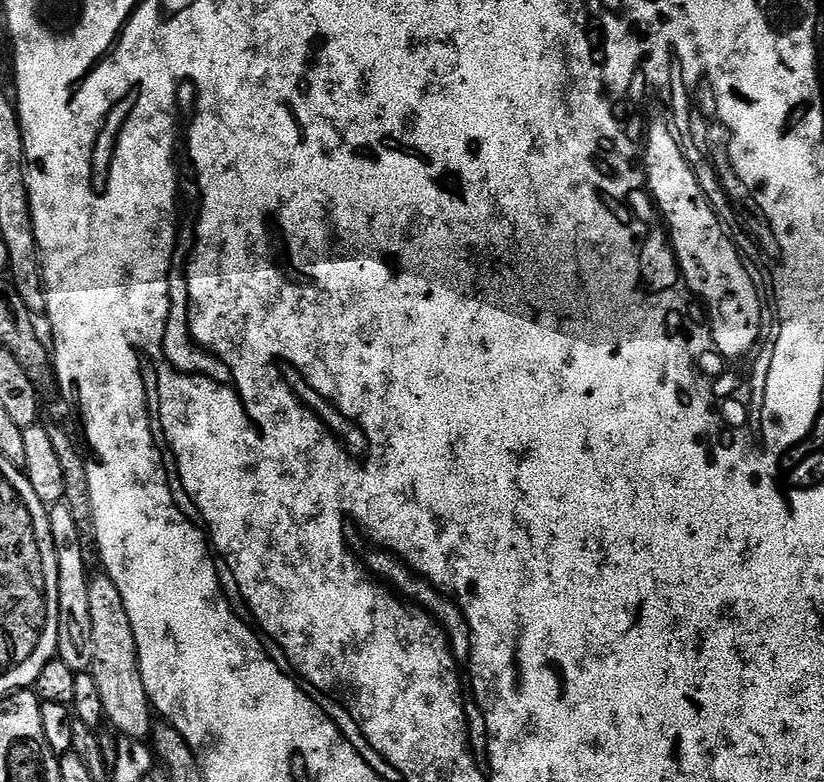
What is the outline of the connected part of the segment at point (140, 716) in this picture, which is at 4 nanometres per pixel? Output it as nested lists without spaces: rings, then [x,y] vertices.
[[[107,574],[93,575],[88,582],[90,596],[90,638],[94,642],[94,658],[91,673],[102,698],[104,719],[113,724],[121,737],[147,741],[152,735],[154,709],[148,703],[146,686],[142,682],[138,646],[134,642],[134,626],[130,626],[130,614],[118,594],[118,586]]]

